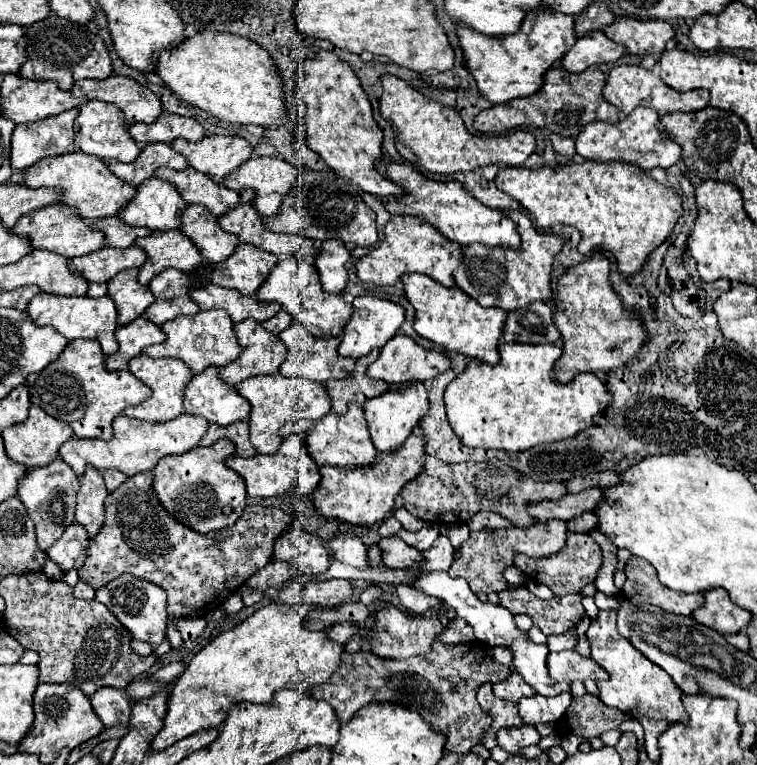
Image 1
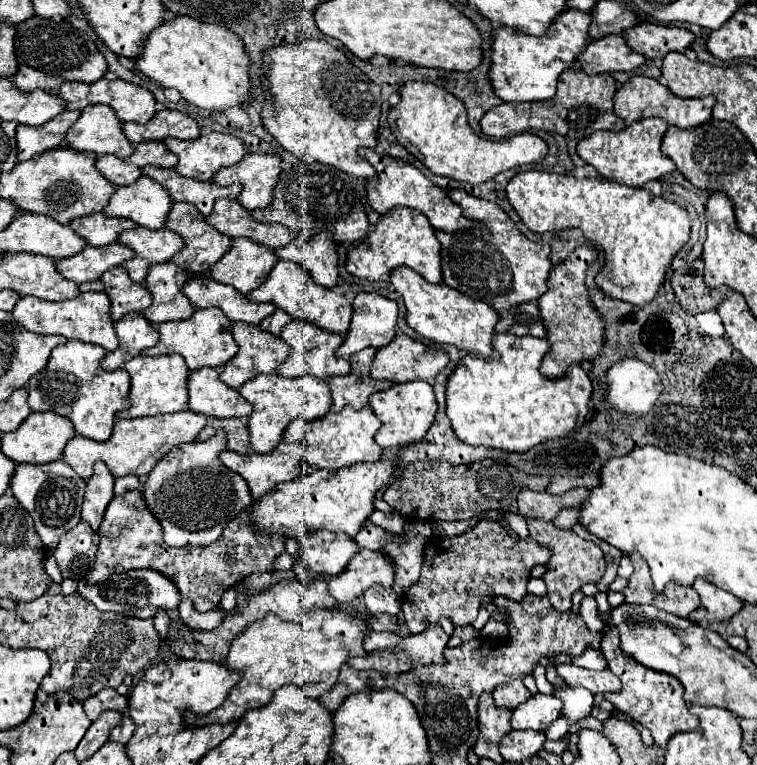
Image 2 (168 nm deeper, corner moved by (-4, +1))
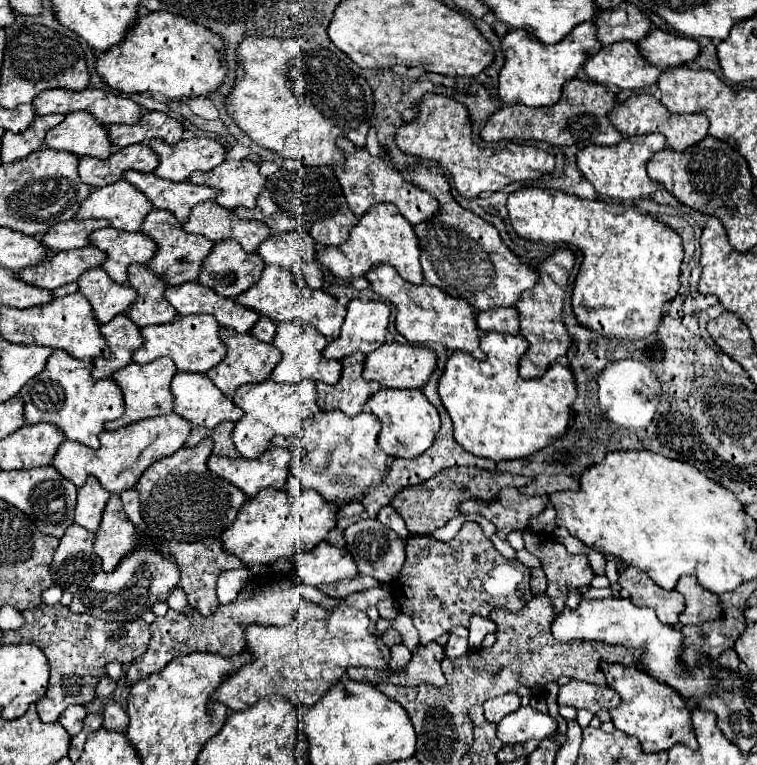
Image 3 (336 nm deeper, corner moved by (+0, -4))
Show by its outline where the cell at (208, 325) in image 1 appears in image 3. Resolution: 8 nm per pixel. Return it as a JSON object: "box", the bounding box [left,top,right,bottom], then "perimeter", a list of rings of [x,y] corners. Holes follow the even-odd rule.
{"box":[132,314,226,374],"perimeter":[[[192,314],[192,316],[176,316],[168,324],[160,326],[146,326],[142,328],[144,346],[134,352],[132,360],[138,364],[152,362],[160,356],[168,356],[174,360],[178,372],[202,372],[206,374],[210,368],[220,364],[226,356],[226,344],[220,342],[218,336],[218,322],[210,314]]]}

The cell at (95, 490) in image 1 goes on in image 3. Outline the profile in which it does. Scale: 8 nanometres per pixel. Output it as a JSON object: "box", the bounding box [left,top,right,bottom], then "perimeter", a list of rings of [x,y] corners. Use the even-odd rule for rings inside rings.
{"box":[74,476,110,532],"perimeter":[[[90,476],[88,482],[78,490],[74,522],[84,526],[90,532],[96,532],[98,526],[100,526],[102,510],[104,510],[108,498],[110,498],[110,492],[102,488],[98,478]]]}

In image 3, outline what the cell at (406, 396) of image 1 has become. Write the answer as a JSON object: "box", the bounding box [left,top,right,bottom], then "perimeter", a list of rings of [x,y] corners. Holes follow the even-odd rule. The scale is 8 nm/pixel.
{"box":[368,390,440,458],"perimeter":[[[378,390],[368,402],[368,410],[378,416],[382,430],[378,434],[378,446],[382,452],[394,458],[416,458],[434,442],[434,436],[440,430],[438,410],[428,402],[422,390]]]}

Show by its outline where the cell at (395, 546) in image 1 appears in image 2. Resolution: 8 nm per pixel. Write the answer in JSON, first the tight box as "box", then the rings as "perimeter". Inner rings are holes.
{"box":[326,549,394,603],"perimeter":[[[370,549],[358,551],[338,577],[326,579],[330,595],[338,603],[348,603],[362,595],[372,585],[392,587],[394,571],[386,555]]]}

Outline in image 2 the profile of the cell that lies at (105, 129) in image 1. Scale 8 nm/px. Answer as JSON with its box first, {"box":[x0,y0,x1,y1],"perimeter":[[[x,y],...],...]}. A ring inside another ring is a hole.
{"box":[66,105,134,157],"perimeter":[[[90,105],[82,109],[78,121],[66,133],[66,143],[78,151],[90,151],[96,155],[112,153],[118,157],[130,157],[130,153],[134,151],[132,143],[122,133],[122,123],[118,121],[114,109],[110,109],[108,105]]]}

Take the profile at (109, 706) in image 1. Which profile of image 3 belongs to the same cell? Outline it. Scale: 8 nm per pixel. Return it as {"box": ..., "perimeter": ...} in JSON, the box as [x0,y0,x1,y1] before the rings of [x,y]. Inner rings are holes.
{"box":[60,704,88,736],"perimeter":[[[74,704],[74,706],[68,706],[62,716],[60,716],[60,724],[68,730],[70,736],[76,736],[82,728],[84,728],[84,718],[88,714],[88,708],[82,706],[82,704]]]}

